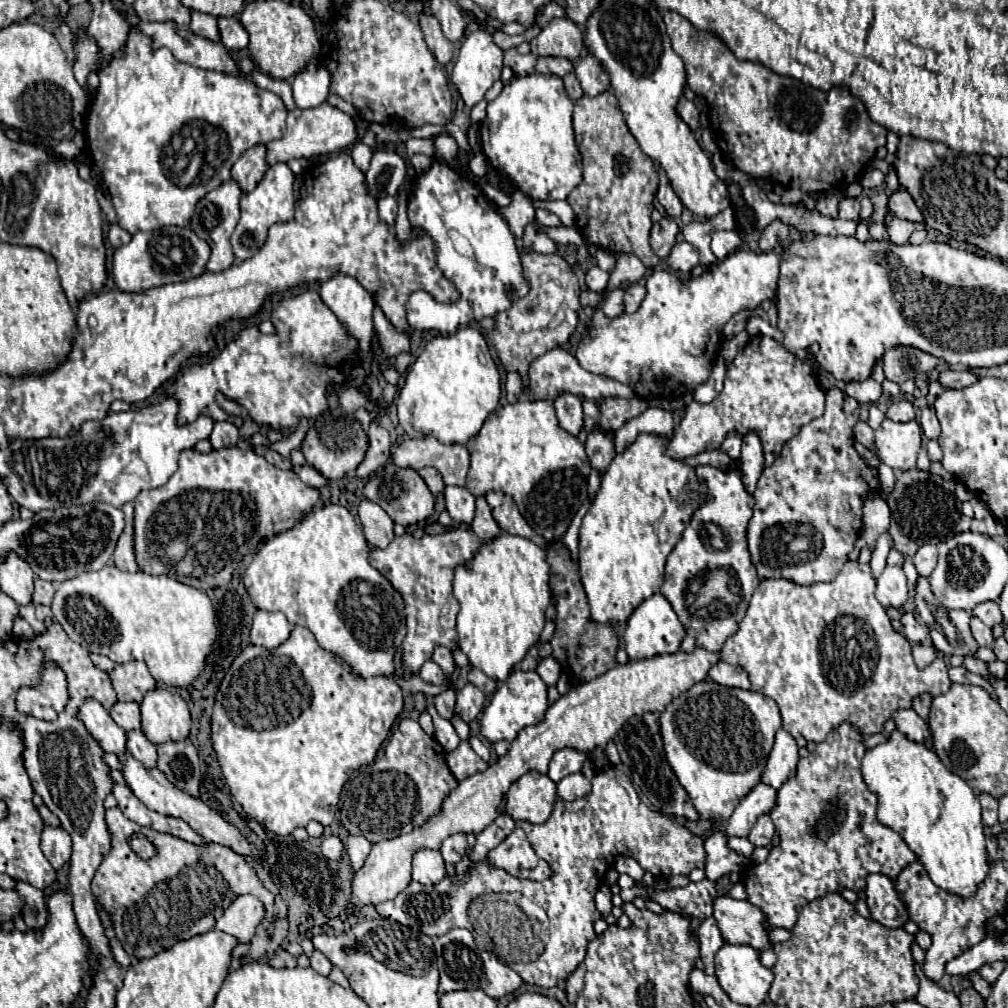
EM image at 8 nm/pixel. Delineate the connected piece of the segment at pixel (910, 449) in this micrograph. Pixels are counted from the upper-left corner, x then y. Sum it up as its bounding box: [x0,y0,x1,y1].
[875,418,921,470]

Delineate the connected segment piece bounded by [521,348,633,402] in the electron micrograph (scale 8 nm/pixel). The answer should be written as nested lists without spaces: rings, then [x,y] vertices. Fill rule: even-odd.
[[[553,348],[547,354],[533,360],[527,376],[529,376],[529,384],[523,388],[521,396],[523,396],[523,400],[529,400],[529,402],[555,400],[557,396],[561,396],[565,392],[587,398],[587,400],[601,400],[601,398],[609,398],[609,396],[625,396],[625,398],[633,396],[633,390],[629,386],[615,382],[615,380],[609,380],[605,376],[595,376],[595,374],[583,370],[579,366],[579,362],[575,360],[575,356],[563,348]]]

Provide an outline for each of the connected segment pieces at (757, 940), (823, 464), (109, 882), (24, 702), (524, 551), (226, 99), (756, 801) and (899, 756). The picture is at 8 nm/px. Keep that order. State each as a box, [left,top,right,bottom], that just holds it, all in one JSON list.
[[713,896,769,950],[747,388,879,586],[91,808,273,958],[15,664,69,722],[453,532,551,682],[89,28,285,234],[725,784,777,836],[861,730,989,898]]

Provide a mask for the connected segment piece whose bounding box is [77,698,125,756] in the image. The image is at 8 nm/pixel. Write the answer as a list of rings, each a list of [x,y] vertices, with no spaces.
[[[87,698],[77,710],[77,718],[105,752],[113,752],[117,756],[125,752],[125,730],[115,724],[115,720],[97,700]]]

